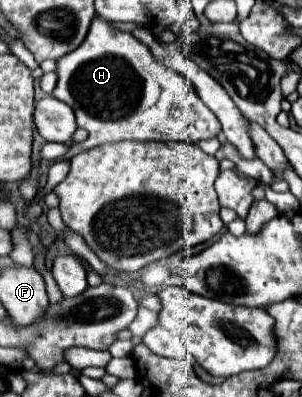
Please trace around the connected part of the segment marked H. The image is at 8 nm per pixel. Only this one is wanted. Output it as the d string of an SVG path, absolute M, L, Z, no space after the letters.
M95 17L89 29L89 35L85 41L77 47L77 51L71 51L69 55L63 55L57 61L57 87L53 91L53 97L67 103L77 117L77 125L85 127L89 131L89 139L82 143L75 143L63 157L70 160L78 153L97 147L107 141L187 141L187 143L199 143L205 139L215 139L221 133L221 125L217 123L217 117L205 103L201 103L197 91L189 87L189 81L173 71L167 69L163 63L159 63L147 45L137 41L131 33L115 31L109 27L109 23L101 17Z

